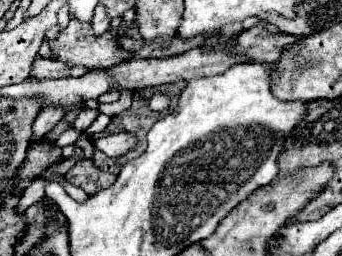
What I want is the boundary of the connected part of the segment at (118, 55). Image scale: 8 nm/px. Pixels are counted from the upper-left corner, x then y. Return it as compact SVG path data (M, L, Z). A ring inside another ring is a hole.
M71 20L69 26L59 32L59 38L49 44L61 62L83 64L89 70L111 68L131 58L131 52L119 46L117 34L105 32L95 36L89 22L83 26L83 22Z

